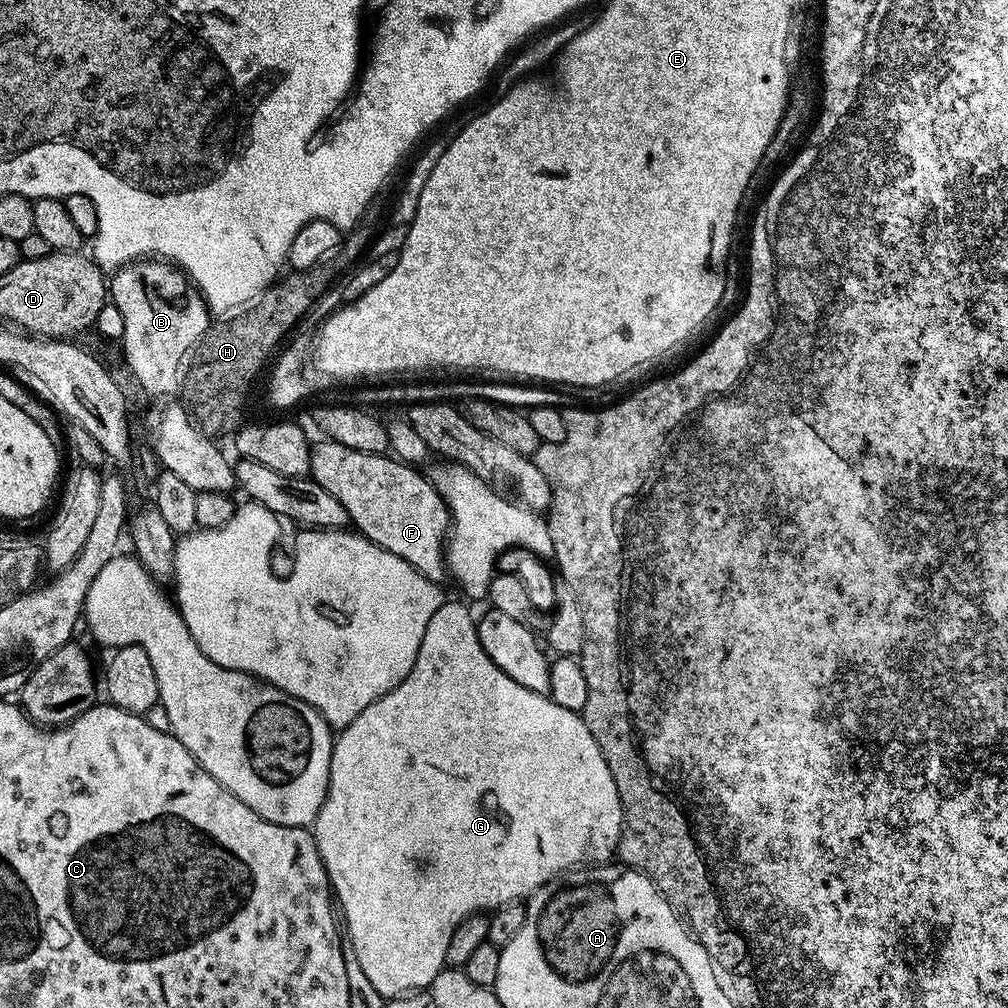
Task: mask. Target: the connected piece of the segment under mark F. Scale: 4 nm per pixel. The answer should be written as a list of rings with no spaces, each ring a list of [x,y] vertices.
[[[324,438],[321,439],[321,444],[318,442],[312,444],[312,453],[310,454],[310,476],[311,479],[314,479],[318,482],[318,486],[322,486],[325,490],[327,490],[330,494],[334,494],[334,498],[338,498],[338,502],[342,502],[342,506],[346,506],[346,514],[348,515],[351,527],[355,529],[355,531],[359,532],[360,535],[366,537],[370,542],[374,542],[378,546],[382,546],[386,550],[390,550],[390,554],[398,554],[398,558],[402,558],[406,562],[410,562],[410,566],[414,566],[414,570],[418,570],[425,576],[426,578],[430,578],[431,580],[435,580],[437,582],[443,581],[443,576],[446,576],[446,541],[448,539],[448,533],[450,531],[450,513],[448,511],[448,507],[446,506],[446,502],[440,495],[438,494],[438,490],[432,485],[431,479],[427,475],[419,476],[417,469],[413,467],[413,465],[406,464],[401,462],[399,459],[393,458],[391,455],[385,454],[383,456],[379,456],[378,454],[362,454],[362,450],[350,450],[350,446],[342,446],[338,442],[334,442],[333,440]]]

